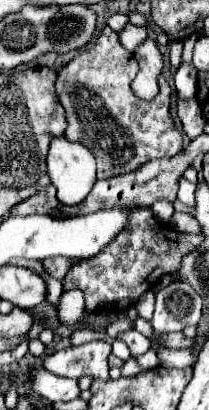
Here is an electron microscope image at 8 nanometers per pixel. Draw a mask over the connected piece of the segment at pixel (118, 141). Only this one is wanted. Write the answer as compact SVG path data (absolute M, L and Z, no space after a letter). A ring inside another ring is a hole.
M104 26L92 44L92 48L82 50L76 54L64 68L58 72L56 80L56 92L58 100L66 110L68 118L68 128L64 132L66 138L74 142L82 142L86 148L92 150L98 162L98 180L100 178L110 178L126 172L138 170L142 164L154 160L154 158L166 158L166 156L176 156L182 150L182 136L174 126L174 120L170 116L170 86L166 84L164 76L160 76L160 94L144 102L140 98L134 98L130 92L130 82L134 80L138 72L138 62L134 60L132 52L124 50L118 42L118 34L110 30L110 26Z

